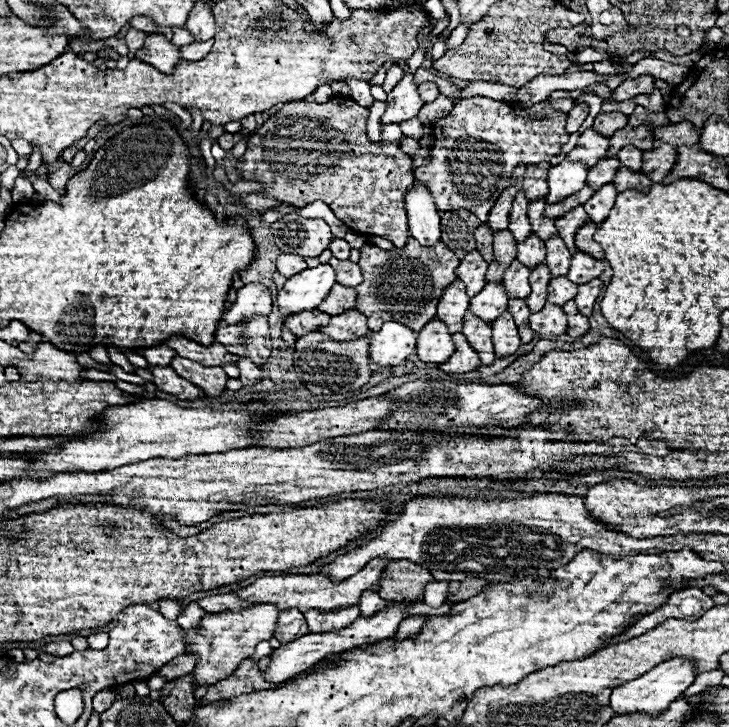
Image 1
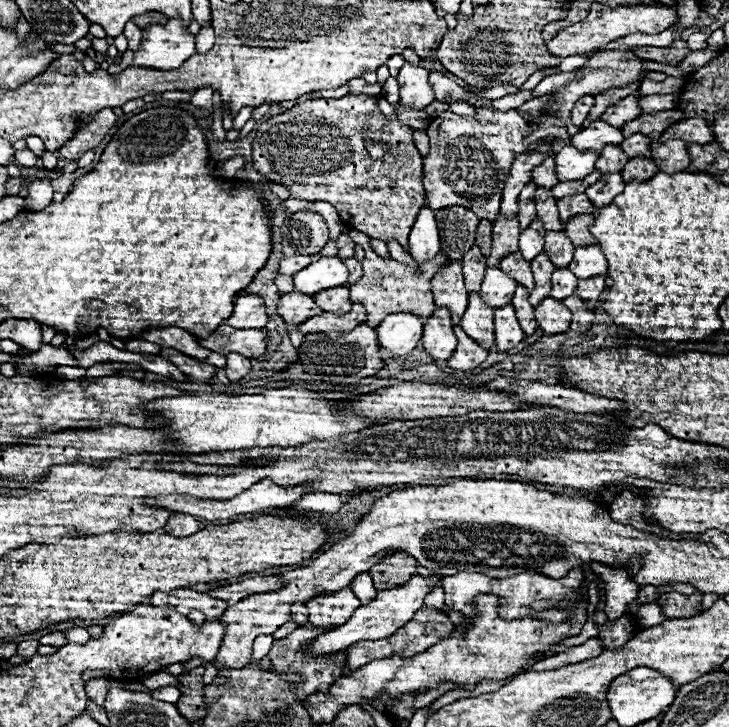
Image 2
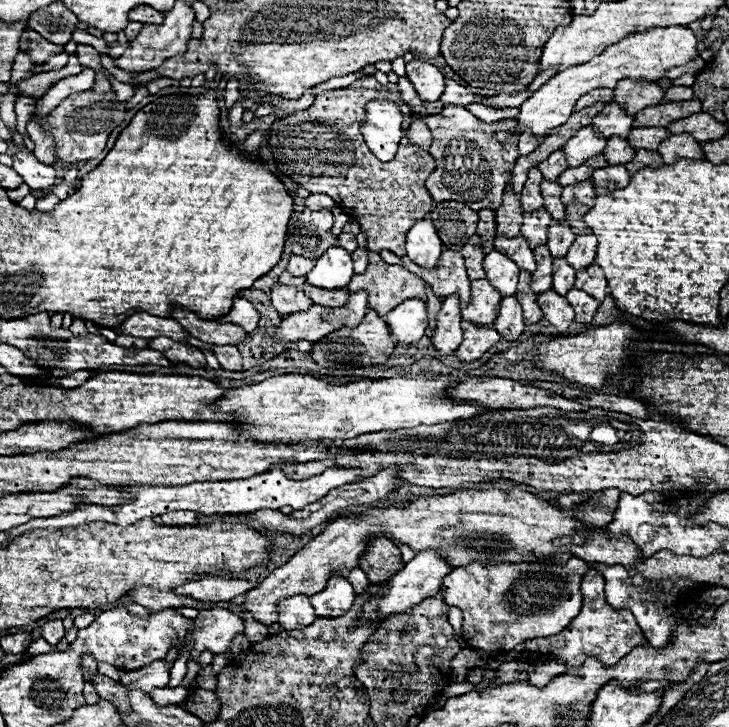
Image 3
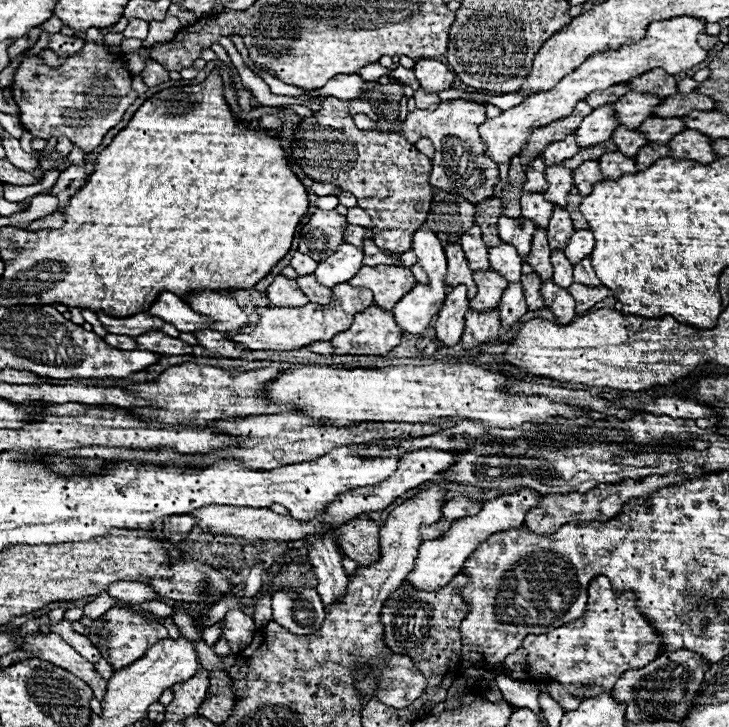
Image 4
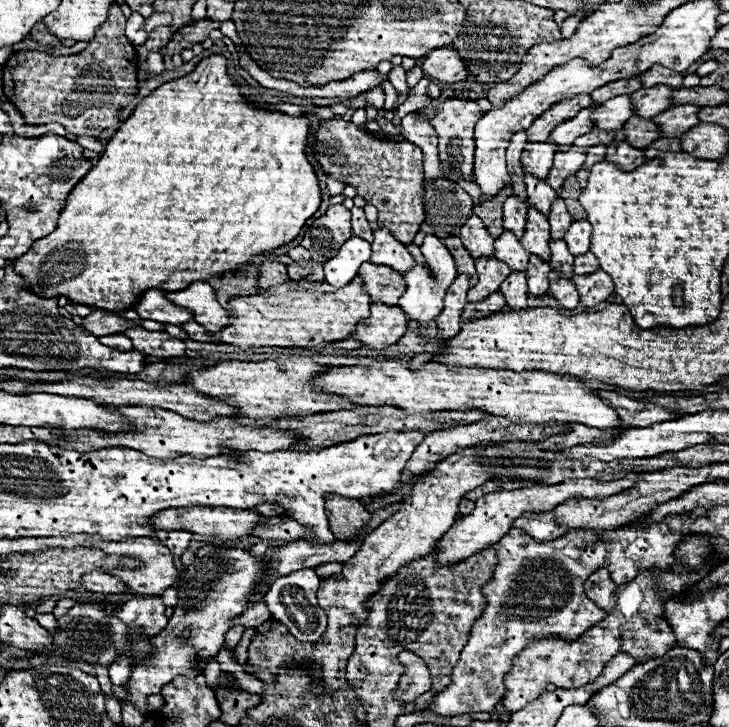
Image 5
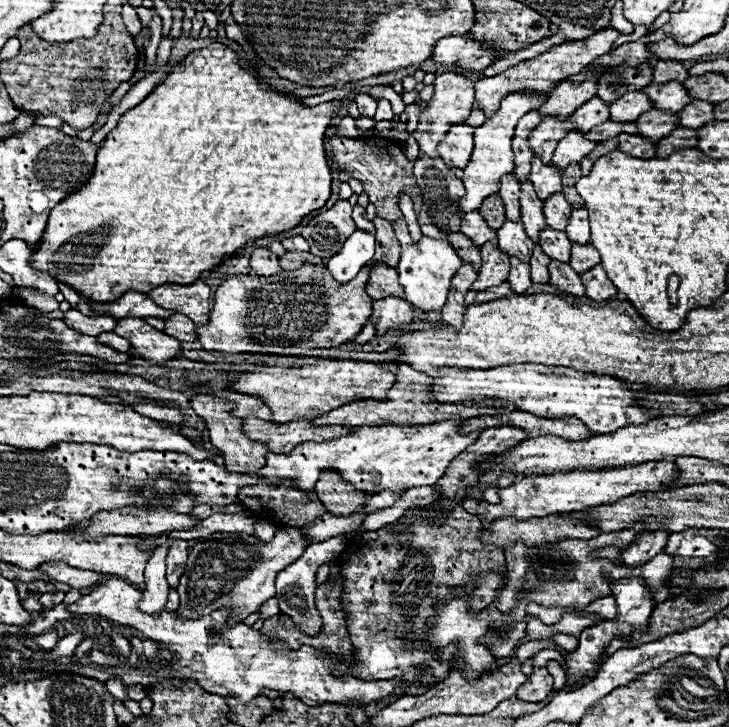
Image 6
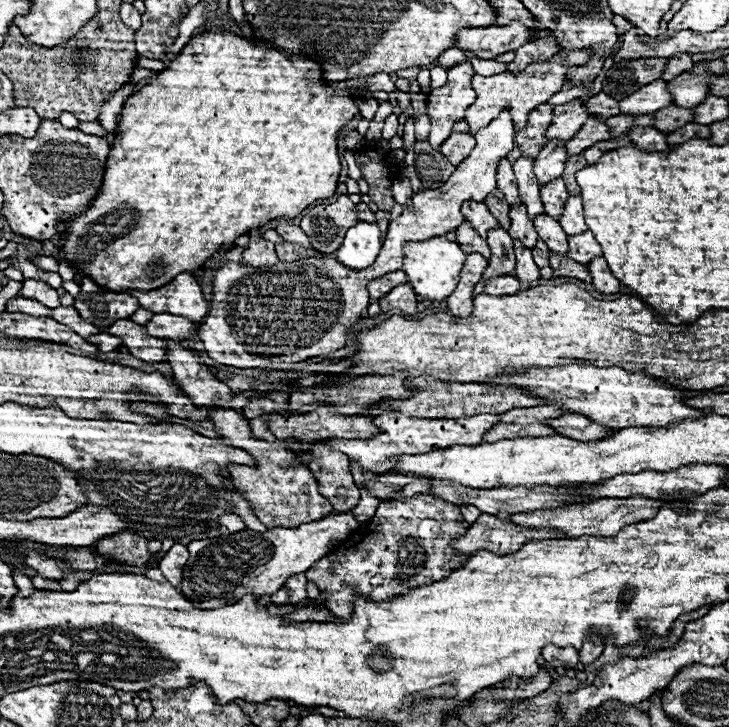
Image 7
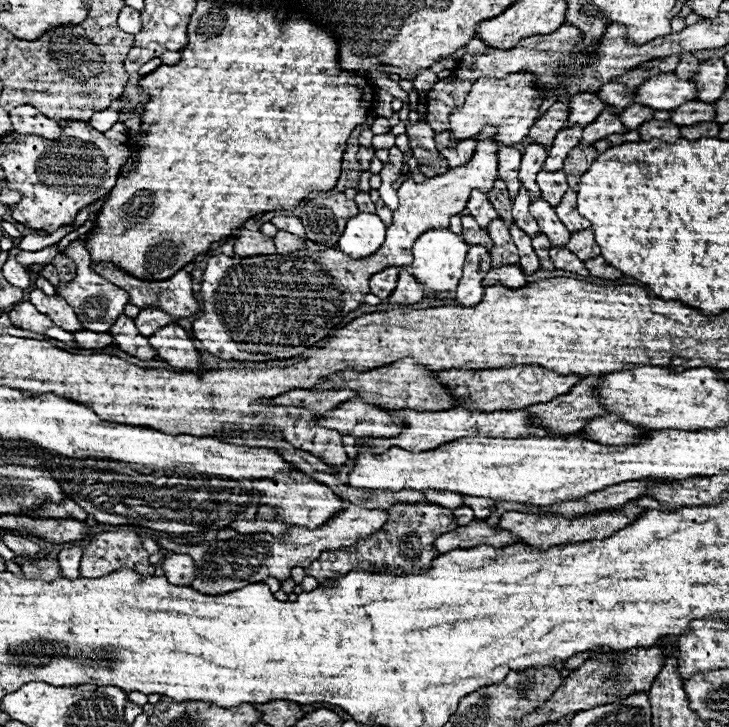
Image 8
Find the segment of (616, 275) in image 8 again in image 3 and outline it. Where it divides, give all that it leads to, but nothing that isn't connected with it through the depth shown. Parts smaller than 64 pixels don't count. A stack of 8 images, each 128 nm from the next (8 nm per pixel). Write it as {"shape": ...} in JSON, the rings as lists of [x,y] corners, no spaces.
{"shape":[[[572,288],[566,294],[566,300],[572,304],[572,308],[576,310],[576,324],[590,324],[600,302],[594,300],[590,294],[586,292],[578,292],[576,288]]]}

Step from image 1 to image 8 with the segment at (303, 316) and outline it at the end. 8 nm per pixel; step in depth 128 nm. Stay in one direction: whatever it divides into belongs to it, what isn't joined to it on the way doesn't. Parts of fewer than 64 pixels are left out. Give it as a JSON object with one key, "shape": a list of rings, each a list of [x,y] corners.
{"shape":[[[244,230],[240,232],[240,236],[236,238],[236,244],[234,244],[234,254],[236,256],[264,256],[264,254],[274,254],[276,248],[274,248],[274,242],[272,238],[264,236],[262,232],[250,232],[250,230]]]}

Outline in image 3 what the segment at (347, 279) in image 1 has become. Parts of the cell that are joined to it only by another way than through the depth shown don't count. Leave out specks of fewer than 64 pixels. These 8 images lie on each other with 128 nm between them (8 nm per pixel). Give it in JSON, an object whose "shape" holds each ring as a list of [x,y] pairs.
{"shape":[[[358,248],[356,252],[352,252],[352,260],[354,260],[354,274],[362,274],[368,264],[368,250]]]}

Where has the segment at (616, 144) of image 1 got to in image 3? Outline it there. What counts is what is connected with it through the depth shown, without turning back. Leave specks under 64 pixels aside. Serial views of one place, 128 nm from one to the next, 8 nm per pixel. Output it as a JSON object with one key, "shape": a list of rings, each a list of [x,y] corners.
{"shape":[[[682,100],[682,102],[648,106],[634,116],[632,128],[650,128],[650,126],[664,128],[674,120],[682,120],[682,116],[692,116],[692,112],[698,112],[698,110],[700,110],[698,100]]]}

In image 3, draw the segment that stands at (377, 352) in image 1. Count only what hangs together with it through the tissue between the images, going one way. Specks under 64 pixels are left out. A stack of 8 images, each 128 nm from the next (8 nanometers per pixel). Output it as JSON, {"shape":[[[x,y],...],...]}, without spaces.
{"shape":[[[406,300],[398,308],[390,310],[382,320],[390,328],[390,336],[398,344],[412,346],[420,342],[424,336],[424,330],[428,328],[428,314],[426,304],[420,300]]]}

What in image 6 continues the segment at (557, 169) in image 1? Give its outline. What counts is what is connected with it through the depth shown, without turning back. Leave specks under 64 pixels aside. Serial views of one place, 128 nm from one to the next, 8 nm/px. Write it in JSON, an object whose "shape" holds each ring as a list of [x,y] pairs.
{"shape":[[[626,92],[622,98],[610,104],[612,122],[634,122],[642,112],[648,112],[652,106],[650,98],[644,92]]]}

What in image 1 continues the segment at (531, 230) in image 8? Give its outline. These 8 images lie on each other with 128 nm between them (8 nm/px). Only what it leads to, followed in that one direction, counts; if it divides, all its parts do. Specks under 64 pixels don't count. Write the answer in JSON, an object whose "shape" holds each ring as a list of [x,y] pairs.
{"shape":[[[488,282],[480,294],[470,298],[468,312],[472,312],[484,322],[492,322],[498,314],[506,310],[506,304],[508,304],[508,296],[504,292],[504,286]]]}

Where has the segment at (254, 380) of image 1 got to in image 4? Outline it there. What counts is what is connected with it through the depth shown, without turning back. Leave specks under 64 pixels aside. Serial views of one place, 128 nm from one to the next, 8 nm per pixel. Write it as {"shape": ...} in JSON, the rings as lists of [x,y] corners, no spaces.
{"shape":[[[206,330],[206,332],[194,332],[194,334],[200,340],[200,344],[208,348],[216,358],[240,358],[238,346],[232,340],[228,340],[224,332]]]}

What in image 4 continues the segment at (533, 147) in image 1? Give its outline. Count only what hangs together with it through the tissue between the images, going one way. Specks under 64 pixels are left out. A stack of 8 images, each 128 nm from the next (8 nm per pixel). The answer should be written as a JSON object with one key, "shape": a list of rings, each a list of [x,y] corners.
{"shape":[[[448,100],[440,102],[438,110],[418,110],[414,108],[408,112],[406,120],[401,123],[388,122],[383,114],[378,114],[377,129],[381,132],[402,132],[406,138],[418,140],[422,136],[430,138],[434,142],[436,154],[432,158],[432,172],[430,172],[430,184],[436,190],[460,194],[470,204],[478,204],[486,198],[494,198],[494,186],[500,182],[498,164],[490,158],[470,158],[470,156],[482,156],[486,152],[486,142],[480,138],[478,128],[486,120],[486,112],[482,104],[472,104],[464,100]]]}

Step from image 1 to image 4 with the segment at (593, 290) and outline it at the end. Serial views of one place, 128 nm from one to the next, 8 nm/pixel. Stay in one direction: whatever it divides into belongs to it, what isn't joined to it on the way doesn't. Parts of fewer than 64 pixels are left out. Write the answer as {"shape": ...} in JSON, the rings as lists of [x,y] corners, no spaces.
{"shape":[[[584,258],[582,262],[578,262],[574,266],[574,282],[580,282],[584,286],[602,286],[602,282],[598,280],[590,258]]]}

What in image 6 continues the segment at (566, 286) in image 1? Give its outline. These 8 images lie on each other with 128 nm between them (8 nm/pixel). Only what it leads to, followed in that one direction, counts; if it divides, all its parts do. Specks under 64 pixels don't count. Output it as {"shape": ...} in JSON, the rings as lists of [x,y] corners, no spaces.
{"shape":[[[546,228],[540,234],[540,246],[542,246],[544,254],[550,256],[552,260],[558,260],[558,262],[564,262],[564,264],[570,262],[570,248],[572,248],[572,244],[570,244],[570,240],[566,238],[564,232]]]}

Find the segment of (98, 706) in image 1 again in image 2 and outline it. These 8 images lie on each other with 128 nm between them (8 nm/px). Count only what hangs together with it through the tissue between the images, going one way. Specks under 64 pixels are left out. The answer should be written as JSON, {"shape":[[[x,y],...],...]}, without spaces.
{"shape":[[[94,678],[86,684],[86,694],[90,700],[94,700],[96,704],[104,704],[106,700],[106,694],[108,694],[108,688],[110,688],[110,682],[106,678]]]}

